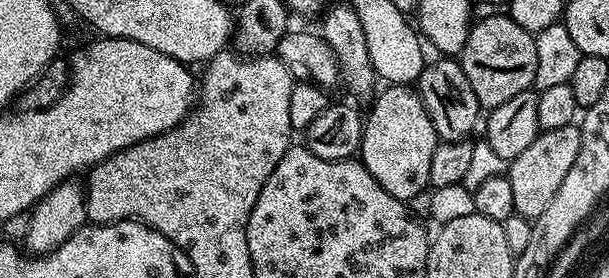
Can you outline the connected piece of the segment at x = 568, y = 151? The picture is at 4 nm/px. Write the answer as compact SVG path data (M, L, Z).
M579 124L557 126L557 130L542 129L536 140L530 143L521 154L509 161L506 176L509 178L509 187L513 189L513 206L515 215L523 216L534 222L548 207L553 194L557 194L561 181L581 150L581 134Z

